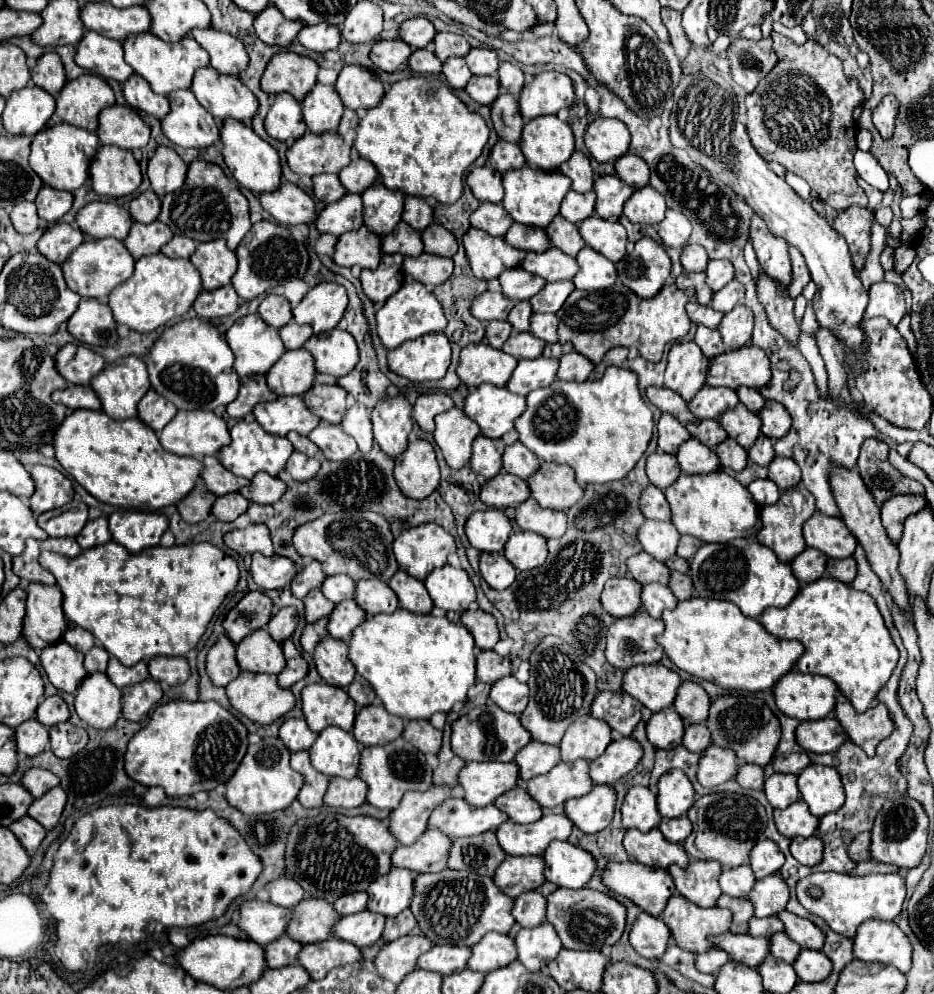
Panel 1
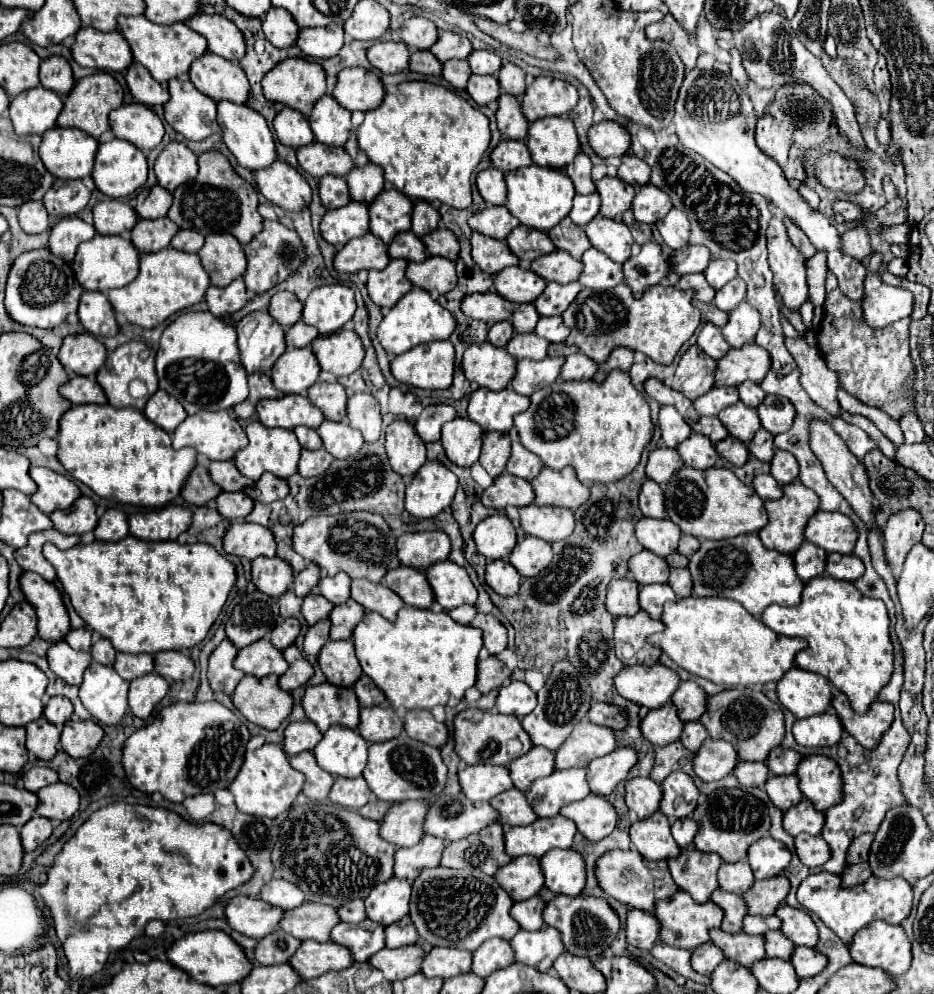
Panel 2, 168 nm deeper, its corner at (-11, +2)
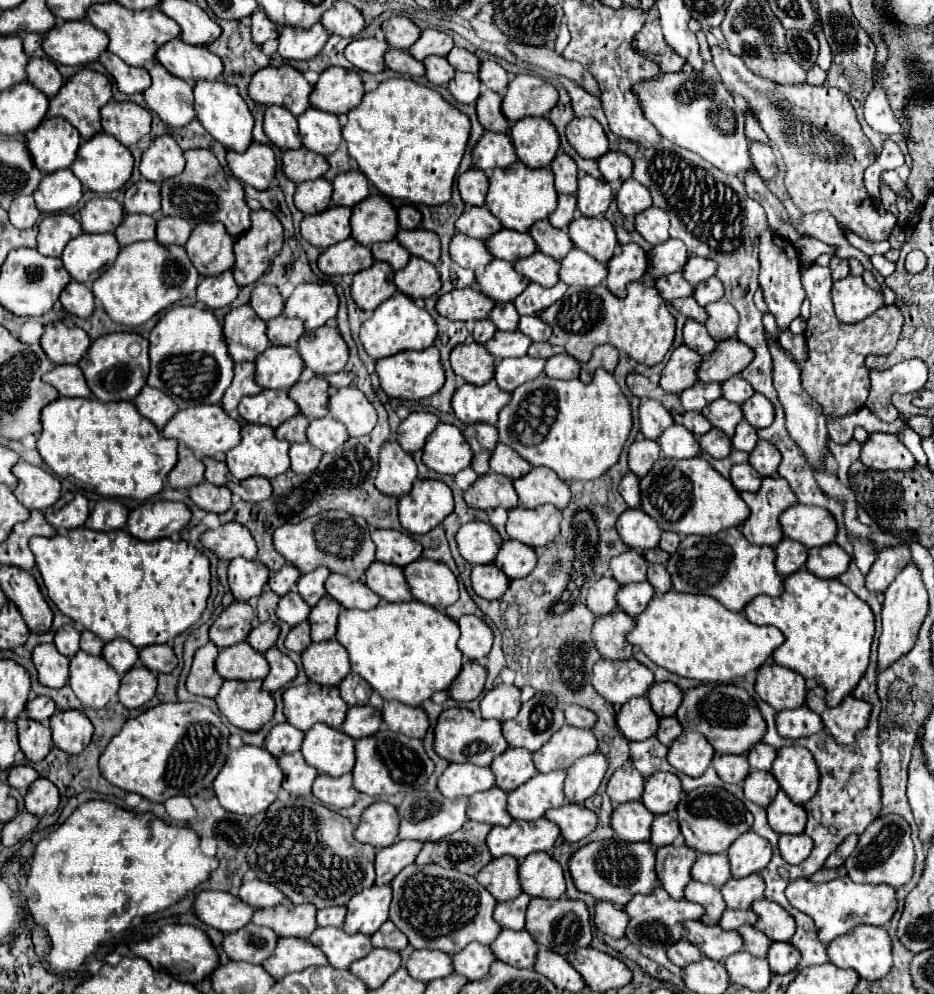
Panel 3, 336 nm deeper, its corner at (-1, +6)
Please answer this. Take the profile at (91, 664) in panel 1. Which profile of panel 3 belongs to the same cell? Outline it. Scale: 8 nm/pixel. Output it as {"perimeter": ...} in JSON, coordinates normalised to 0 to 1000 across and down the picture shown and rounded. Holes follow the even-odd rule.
{"perimeter":[[[88,634],[86,652],[88,652],[90,656],[94,656],[94,658],[99,658],[99,660],[107,660],[107,658],[109,658],[109,650],[111,650],[111,646],[109,646],[103,638],[99,638],[96,634]]]}

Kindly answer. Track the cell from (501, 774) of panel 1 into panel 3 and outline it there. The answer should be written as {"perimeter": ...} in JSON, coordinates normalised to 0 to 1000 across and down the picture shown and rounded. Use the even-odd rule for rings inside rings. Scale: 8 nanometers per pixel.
{"perimeter":[[[482,769],[469,785],[469,795],[478,803],[505,801],[510,797],[525,795],[529,787],[531,783],[525,773],[514,773],[507,769]]]}

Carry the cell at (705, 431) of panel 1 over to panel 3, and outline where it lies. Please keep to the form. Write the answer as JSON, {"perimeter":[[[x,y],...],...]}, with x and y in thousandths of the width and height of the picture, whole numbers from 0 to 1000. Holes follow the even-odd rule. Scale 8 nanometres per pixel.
{"perimeter":[[[732,414],[728,421],[728,427],[737,431],[743,439],[752,439],[762,431],[762,427],[749,414]]]}

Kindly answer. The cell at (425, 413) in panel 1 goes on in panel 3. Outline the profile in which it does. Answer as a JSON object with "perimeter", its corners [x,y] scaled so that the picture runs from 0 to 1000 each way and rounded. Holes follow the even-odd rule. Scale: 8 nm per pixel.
{"perimeter":[[[441,414],[435,423],[428,425],[424,443],[435,455],[452,453],[456,447],[456,441],[465,435],[469,425],[471,425],[469,419],[463,414]]]}

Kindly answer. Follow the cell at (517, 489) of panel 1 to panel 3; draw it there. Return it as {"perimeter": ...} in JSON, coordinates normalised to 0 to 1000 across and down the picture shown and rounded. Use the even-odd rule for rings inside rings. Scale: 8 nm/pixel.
{"perimeter":[[[522,475],[514,479],[499,495],[497,503],[503,511],[510,513],[522,513],[522,511],[552,511],[555,509],[555,499],[548,489],[548,481],[542,481],[540,477],[529,477]]]}

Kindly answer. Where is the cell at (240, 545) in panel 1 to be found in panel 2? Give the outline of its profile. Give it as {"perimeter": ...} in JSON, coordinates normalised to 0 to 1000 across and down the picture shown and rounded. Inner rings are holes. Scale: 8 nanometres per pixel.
{"perimeter":[[[248,523],[238,545],[242,557],[251,557],[255,561],[272,563],[276,559],[296,559],[296,545],[291,535],[263,523]]]}

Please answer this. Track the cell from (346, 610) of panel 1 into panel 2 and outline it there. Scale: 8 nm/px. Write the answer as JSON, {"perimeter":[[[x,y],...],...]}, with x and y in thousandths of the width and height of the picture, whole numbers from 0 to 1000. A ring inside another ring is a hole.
{"perimeter":[[[370,604],[368,608],[362,608],[353,616],[353,642],[355,644],[375,644],[377,630],[385,626],[390,620],[390,612],[383,606]]]}

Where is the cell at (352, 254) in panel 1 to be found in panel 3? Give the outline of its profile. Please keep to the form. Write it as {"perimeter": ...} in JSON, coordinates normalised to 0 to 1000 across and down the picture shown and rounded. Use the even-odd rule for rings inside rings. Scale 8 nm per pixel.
{"perimeter":[[[373,239],[368,243],[362,243],[353,249],[349,249],[340,260],[343,274],[351,278],[366,278],[366,276],[381,276],[388,270],[394,270],[400,266],[400,260],[396,256],[396,249],[383,247],[379,239]]]}

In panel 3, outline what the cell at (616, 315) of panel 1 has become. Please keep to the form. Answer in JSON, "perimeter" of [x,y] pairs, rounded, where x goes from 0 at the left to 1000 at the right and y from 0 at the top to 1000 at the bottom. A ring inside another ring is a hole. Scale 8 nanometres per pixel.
{"perimeter":[[[675,284],[670,300],[653,296],[647,286],[636,290],[608,290],[606,296],[589,310],[580,312],[578,318],[591,328],[589,346],[604,348],[619,364],[630,364],[638,348],[653,346],[668,352],[681,364],[700,368],[709,364],[717,352],[724,334],[724,320],[715,312],[713,302],[707,300],[704,290],[685,284]]]}

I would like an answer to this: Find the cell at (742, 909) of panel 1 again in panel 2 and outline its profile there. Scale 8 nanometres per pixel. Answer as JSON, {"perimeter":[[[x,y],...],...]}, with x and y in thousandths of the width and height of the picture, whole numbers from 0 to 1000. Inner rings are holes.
{"perimeter":[[[764,895],[760,905],[769,909],[775,915],[775,926],[773,926],[773,936],[775,938],[792,938],[794,936],[794,926],[799,922],[799,911],[797,905],[790,899],[779,899],[775,895]]]}

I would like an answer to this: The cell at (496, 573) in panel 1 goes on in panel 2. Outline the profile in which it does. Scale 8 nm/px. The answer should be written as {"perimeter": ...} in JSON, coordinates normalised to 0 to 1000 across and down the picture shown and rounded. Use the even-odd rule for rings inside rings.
{"perimeter":[[[542,563],[520,567],[520,588],[535,600],[550,600],[557,590],[557,577]]]}

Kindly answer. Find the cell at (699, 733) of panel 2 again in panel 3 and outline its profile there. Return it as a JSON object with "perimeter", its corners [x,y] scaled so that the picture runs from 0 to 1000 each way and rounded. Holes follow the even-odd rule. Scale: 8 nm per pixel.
{"perimeter":[[[707,722],[707,732],[704,732],[704,744],[717,751],[726,740],[730,738],[730,730],[726,730],[724,722]]]}

